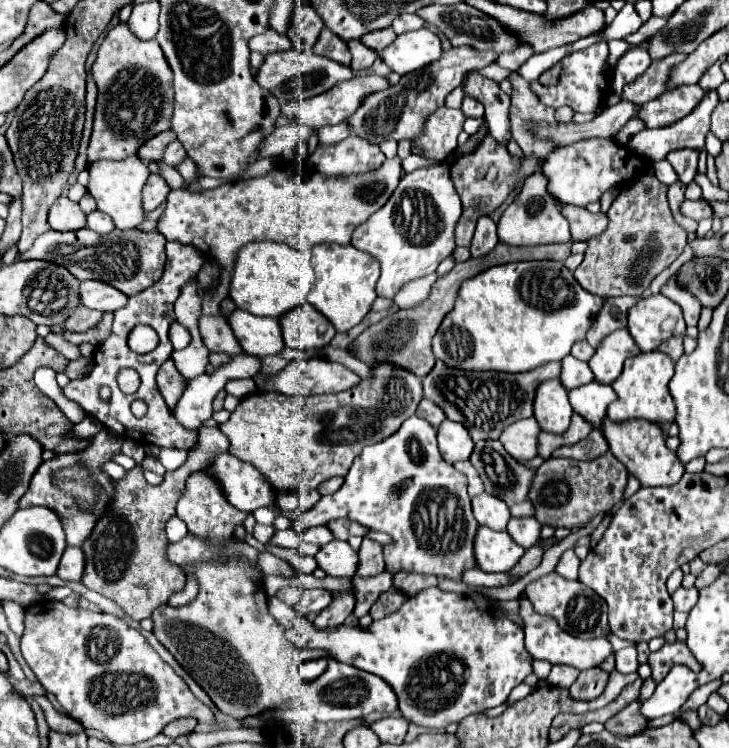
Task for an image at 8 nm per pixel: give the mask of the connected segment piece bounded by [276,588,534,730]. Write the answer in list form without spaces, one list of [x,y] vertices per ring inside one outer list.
[[[426,588],[426,590],[418,592],[414,598],[408,598],[408,600],[402,604],[402,608],[400,608],[398,612],[394,612],[394,614],[382,618],[382,620],[372,622],[366,630],[360,628],[360,626],[354,626],[354,628],[350,628],[350,626],[338,626],[337,628],[332,628],[332,630],[324,630],[324,632],[322,632],[322,630],[316,630],[314,627],[300,628],[300,632],[290,634],[288,630],[284,630],[284,628],[276,622],[276,632],[282,632],[282,634],[284,634],[297,648],[324,648],[324,650],[330,652],[330,658],[340,660],[340,662],[346,662],[346,664],[350,664],[350,666],[362,668],[364,672],[372,672],[372,674],[384,678],[384,680],[394,688],[394,692],[398,694],[398,708],[400,708],[400,714],[402,714],[408,722],[414,722],[414,724],[418,724],[418,726],[426,726],[426,728],[432,728],[432,730],[444,730],[448,724],[460,722],[462,718],[466,718],[466,716],[470,716],[470,714],[480,714],[480,712],[486,710],[486,708],[494,708],[494,706],[504,704],[506,698],[508,698],[508,694],[512,692],[512,688],[516,688],[518,684],[522,684],[524,678],[532,672],[532,660],[534,660],[534,658],[530,656],[530,652],[526,650],[526,646],[524,646],[524,628],[522,628],[520,624],[516,624],[516,622],[512,622],[512,620],[508,620],[508,618],[506,618],[506,620],[494,620],[494,618],[488,616],[486,612],[480,612],[468,596],[462,596],[462,594],[456,594],[456,592],[442,592],[440,588]]]

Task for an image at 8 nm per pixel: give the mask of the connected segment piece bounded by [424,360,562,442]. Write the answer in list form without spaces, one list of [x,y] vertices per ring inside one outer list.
[[[436,360],[434,370],[424,378],[424,398],[438,404],[444,414],[468,428],[474,442],[478,440],[498,440],[500,432],[522,418],[534,416],[534,396],[540,382],[560,378],[562,364],[548,362],[540,368],[522,374],[504,372],[464,372],[448,368],[442,360]]]

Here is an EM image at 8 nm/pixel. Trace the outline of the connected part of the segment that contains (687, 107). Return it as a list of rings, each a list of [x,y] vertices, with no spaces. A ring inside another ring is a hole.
[[[700,84],[672,88],[672,92],[664,92],[662,96],[646,102],[638,116],[646,122],[646,128],[670,126],[688,116],[706,94],[708,90],[702,88]]]

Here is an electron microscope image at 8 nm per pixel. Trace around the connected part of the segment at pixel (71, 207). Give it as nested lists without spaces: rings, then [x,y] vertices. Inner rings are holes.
[[[60,196],[48,214],[48,222],[54,230],[66,232],[66,230],[80,230],[86,226],[86,214],[78,208],[76,202],[72,202],[66,196]]]

